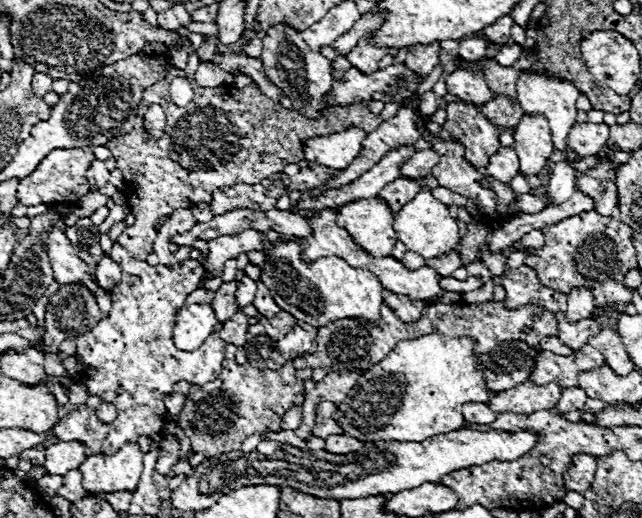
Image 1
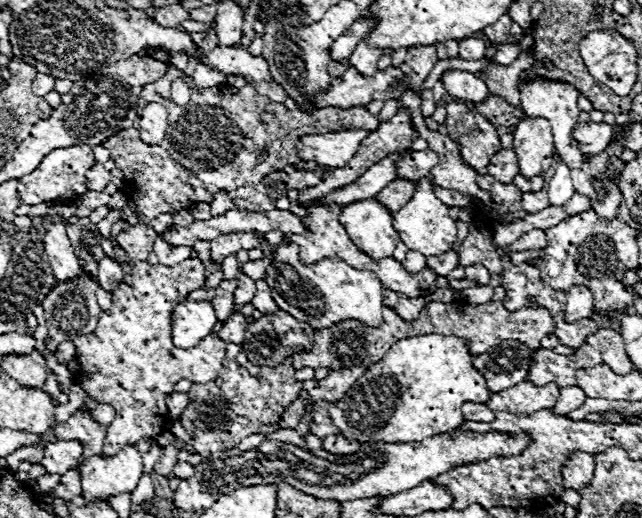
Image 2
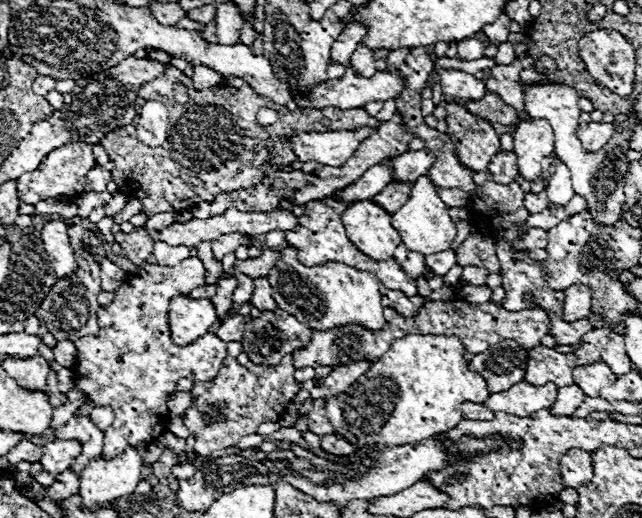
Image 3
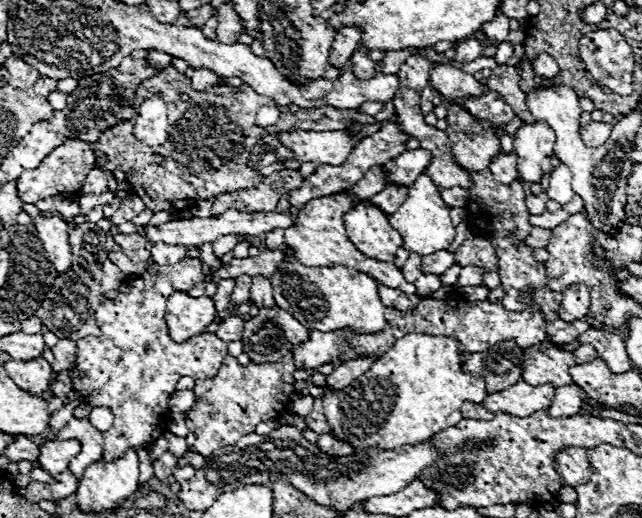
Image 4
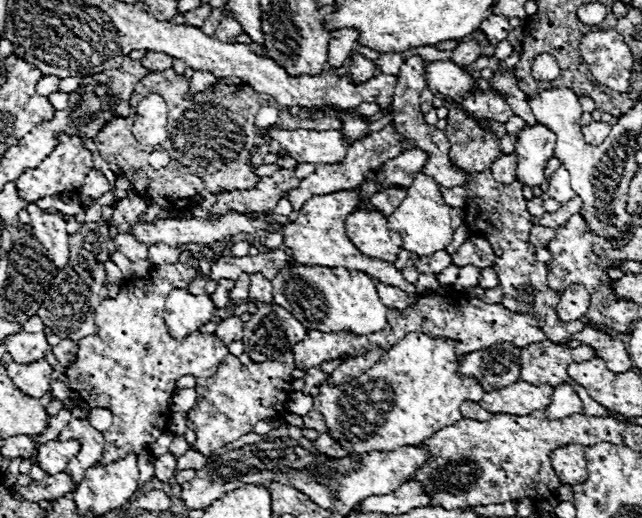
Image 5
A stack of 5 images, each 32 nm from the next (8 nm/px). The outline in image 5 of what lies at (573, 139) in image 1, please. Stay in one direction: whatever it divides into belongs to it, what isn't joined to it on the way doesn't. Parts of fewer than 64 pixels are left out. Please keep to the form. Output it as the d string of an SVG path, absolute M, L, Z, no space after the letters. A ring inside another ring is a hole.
M590 122L588 126L584 126L582 128L582 134L584 134L584 142L588 142L588 144L592 144L592 146L600 146L604 140L606 140L606 136L610 134L610 124L606 124L606 122Z

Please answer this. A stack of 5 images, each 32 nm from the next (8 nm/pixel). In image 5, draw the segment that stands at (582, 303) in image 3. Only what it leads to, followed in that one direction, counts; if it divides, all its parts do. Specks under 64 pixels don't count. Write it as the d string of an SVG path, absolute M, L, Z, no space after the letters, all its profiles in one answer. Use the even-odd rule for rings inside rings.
M572 284L562 292L560 304L556 308L556 314L564 322L580 320L590 306L590 294L582 284Z

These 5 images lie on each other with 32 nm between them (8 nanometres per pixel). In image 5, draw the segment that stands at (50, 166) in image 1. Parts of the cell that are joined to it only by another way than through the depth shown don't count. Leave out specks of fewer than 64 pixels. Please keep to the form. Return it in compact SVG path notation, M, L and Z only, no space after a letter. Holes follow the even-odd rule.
M62 134L60 146L56 146L56 150L52 150L52 154L44 158L44 162L36 170L24 170L24 174L20 174L20 178L16 180L18 194L26 202L36 202L44 196L76 192L82 188L84 178L92 170L92 166L94 166L94 158L92 158L92 152L84 146L84 142L76 136Z

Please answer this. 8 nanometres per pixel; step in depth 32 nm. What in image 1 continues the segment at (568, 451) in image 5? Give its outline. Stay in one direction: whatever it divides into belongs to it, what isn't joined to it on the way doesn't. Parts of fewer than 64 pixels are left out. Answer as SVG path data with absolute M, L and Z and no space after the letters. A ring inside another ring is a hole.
M578 454L576 458L572 458L570 470L564 476L564 486L566 486L566 490L582 494L582 492L590 490L594 476L596 476L596 458Z

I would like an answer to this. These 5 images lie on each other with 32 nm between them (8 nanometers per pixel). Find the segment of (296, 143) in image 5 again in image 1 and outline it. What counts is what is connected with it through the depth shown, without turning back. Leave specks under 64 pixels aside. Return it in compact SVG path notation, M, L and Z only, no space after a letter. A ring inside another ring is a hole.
M350 128L340 134L312 138L306 142L304 158L308 162L316 162L320 166L328 166L334 170L344 170L362 150L362 140L366 132L360 128Z

